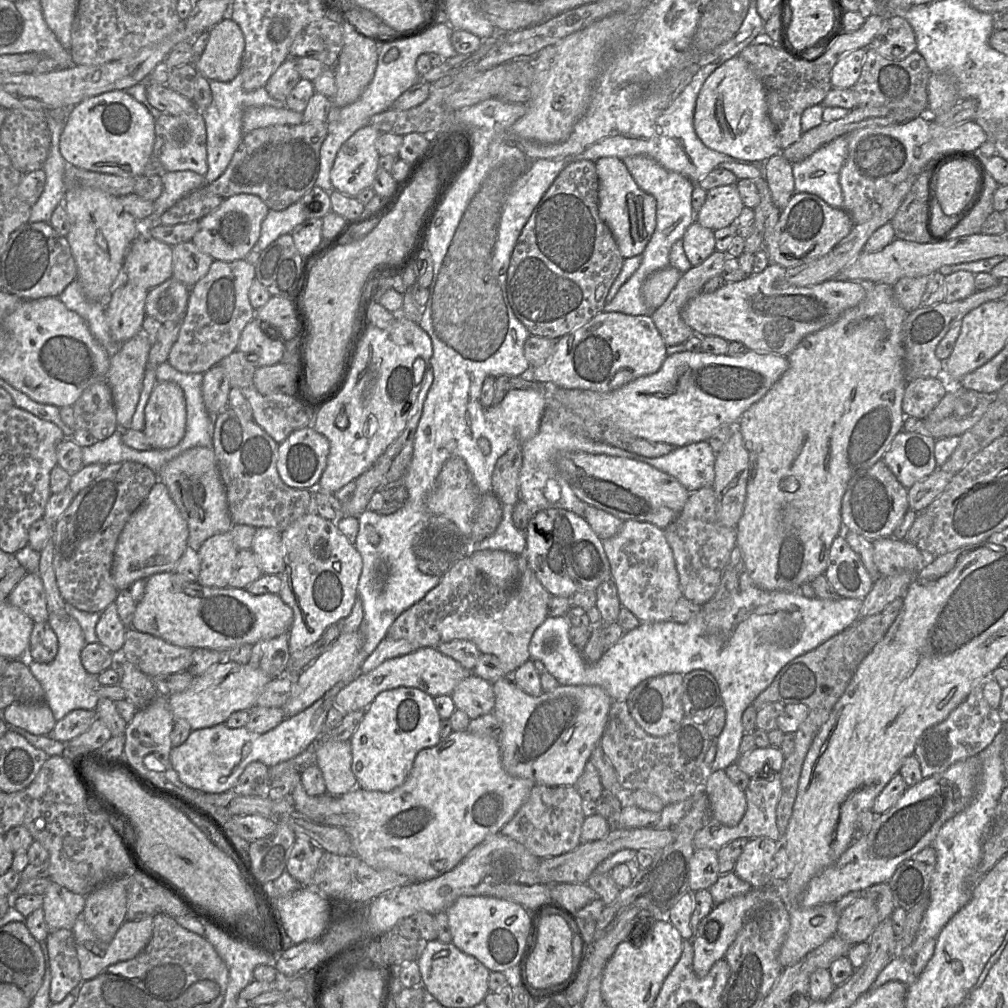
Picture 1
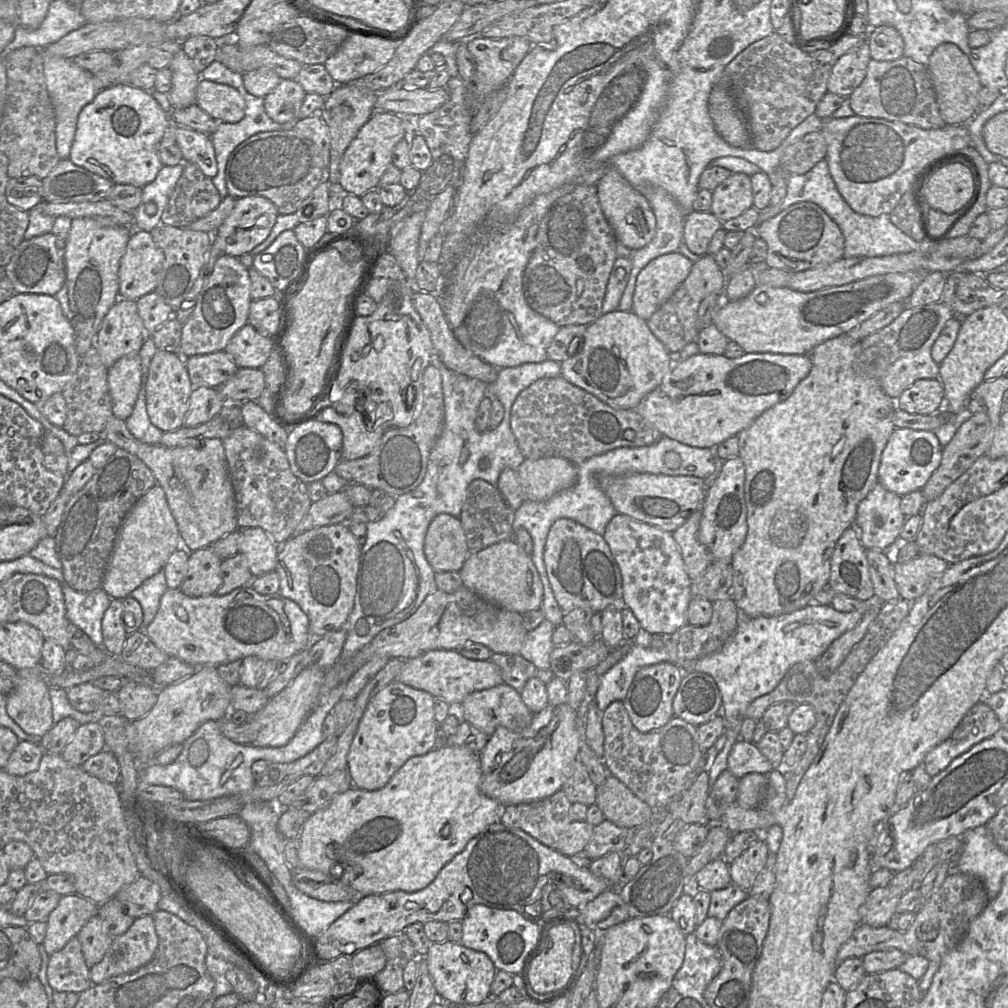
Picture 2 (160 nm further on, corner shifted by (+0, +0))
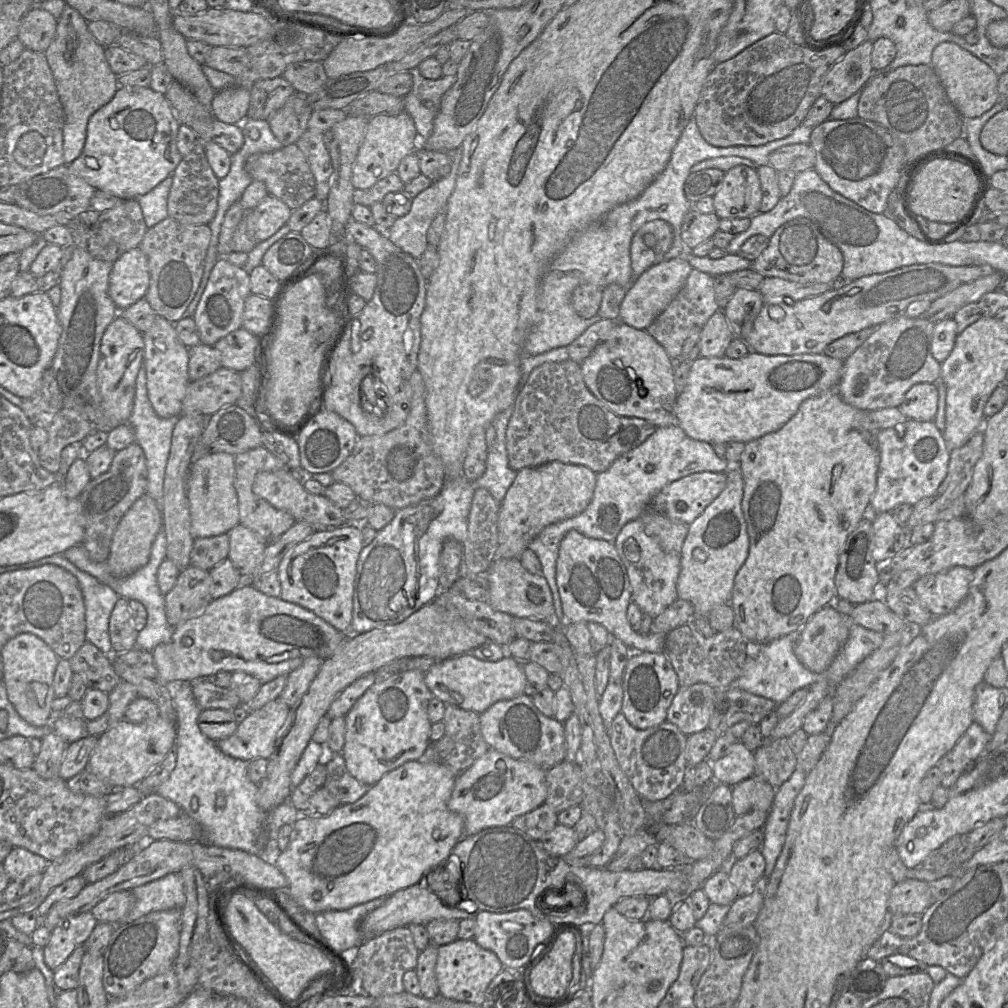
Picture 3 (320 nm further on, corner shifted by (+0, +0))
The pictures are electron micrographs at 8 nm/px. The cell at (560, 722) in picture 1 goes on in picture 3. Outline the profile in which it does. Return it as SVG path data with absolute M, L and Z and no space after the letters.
M490 748L469 768L457 775L455 785L448 801L448 808L464 819L464 836L498 826L511 825L513 820L541 806L547 797L547 770L532 763L518 760Z

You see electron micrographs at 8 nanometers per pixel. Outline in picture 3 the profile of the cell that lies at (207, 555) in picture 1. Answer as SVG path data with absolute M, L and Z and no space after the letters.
M189 565L179 574L173 589L165 595L165 612L173 628L199 616L213 600L209 571Z

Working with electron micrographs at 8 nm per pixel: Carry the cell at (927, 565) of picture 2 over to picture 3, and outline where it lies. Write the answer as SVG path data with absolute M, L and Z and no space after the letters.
M955 566L938 574L919 577L913 585L920 602L934 617L946 615L954 611L968 594L970 582L973 579L974 569Z

